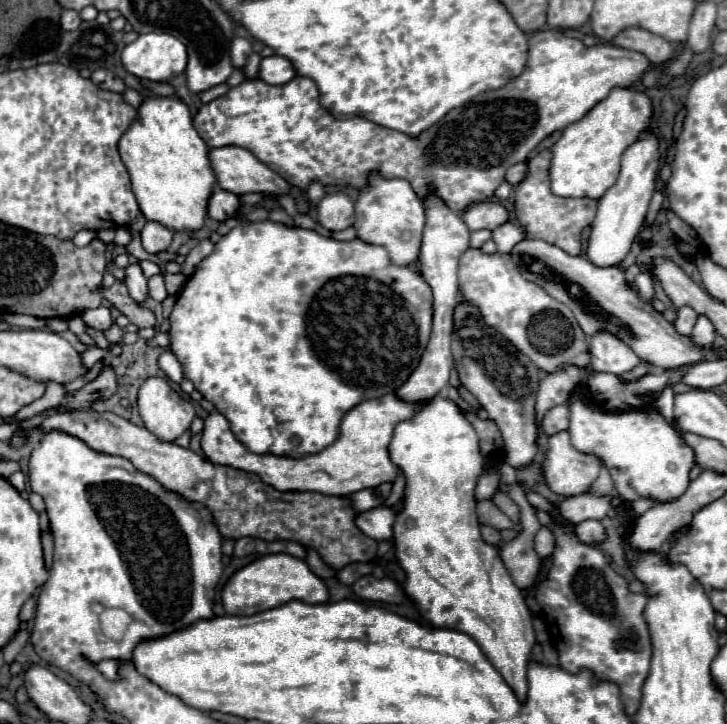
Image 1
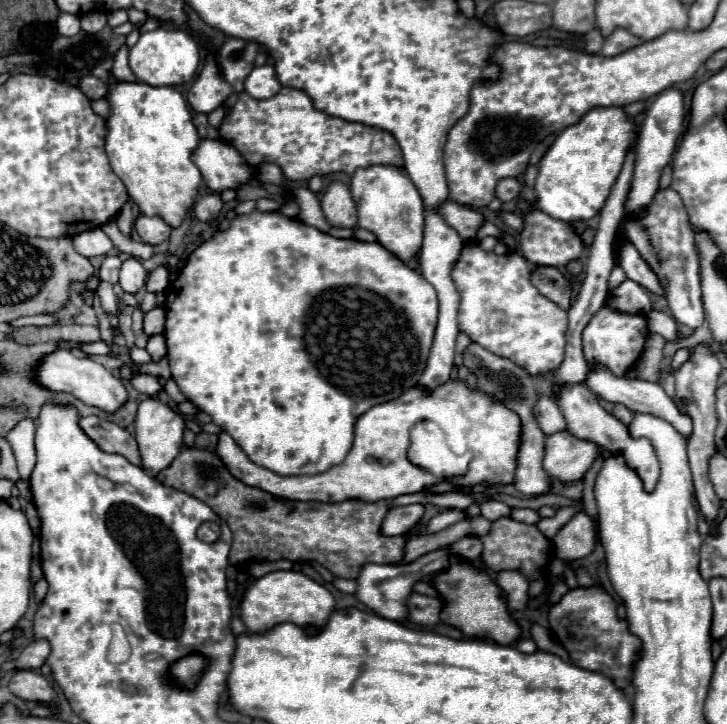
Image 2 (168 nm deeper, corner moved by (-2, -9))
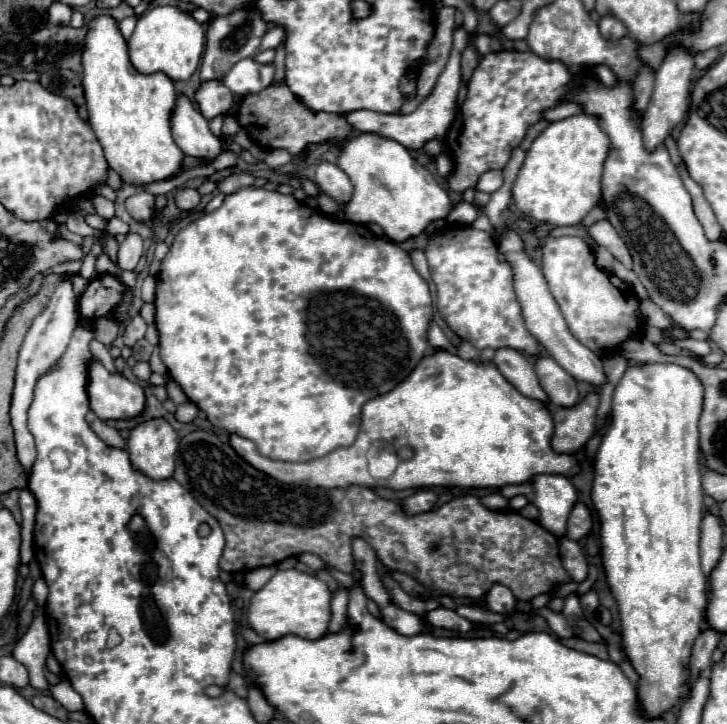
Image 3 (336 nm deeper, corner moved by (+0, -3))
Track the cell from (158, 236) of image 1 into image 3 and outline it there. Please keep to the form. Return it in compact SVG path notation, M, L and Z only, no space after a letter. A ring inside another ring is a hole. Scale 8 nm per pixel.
M138 192L126 200L126 210L138 222L148 222L154 216L154 196L148 192Z

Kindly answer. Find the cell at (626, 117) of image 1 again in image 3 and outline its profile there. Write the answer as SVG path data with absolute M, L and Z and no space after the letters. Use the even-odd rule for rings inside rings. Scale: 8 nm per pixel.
M576 114L560 122L550 122L548 128L532 142L530 150L526 152L524 164L512 184L512 200L516 208L538 222L552 224L552 226L578 226L582 218L596 206L602 198L602 160L606 160L606 134L598 128L598 120L594 116Z

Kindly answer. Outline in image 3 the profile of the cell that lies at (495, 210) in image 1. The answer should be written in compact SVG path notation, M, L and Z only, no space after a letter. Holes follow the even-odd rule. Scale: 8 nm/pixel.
M372 132L346 138L338 150L338 166L354 184L354 194L344 206L346 218L356 224L374 222L382 226L384 234L394 242L422 234L430 222L446 218L452 210L448 192L402 144L392 138Z

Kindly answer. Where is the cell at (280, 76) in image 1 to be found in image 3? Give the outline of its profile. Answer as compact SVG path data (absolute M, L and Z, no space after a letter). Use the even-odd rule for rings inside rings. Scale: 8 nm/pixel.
M246 58L240 60L230 68L230 72L222 78L224 86L230 88L232 94L246 98L252 94L258 94L260 90L268 88L274 82L274 64L262 66L254 64L254 60Z

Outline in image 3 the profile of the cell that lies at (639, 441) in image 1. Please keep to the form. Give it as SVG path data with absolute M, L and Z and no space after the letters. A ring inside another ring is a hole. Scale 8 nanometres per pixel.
M538 356L534 362L540 386L548 394L548 400L558 406L570 406L580 400L576 380L550 356Z

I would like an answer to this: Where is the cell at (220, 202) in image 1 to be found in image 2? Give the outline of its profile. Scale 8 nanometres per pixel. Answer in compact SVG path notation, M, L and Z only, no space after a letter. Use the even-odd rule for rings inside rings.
M218 194L200 196L194 204L194 214L200 222L212 222L222 210L222 198Z

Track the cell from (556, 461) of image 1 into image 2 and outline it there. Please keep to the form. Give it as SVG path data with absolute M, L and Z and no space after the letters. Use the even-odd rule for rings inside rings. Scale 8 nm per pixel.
M556 432L546 438L544 470L560 482L582 480L598 456L598 446L574 438L572 434Z

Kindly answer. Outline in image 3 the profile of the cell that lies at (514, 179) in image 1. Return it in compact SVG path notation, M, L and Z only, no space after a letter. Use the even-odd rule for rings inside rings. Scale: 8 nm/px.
M486 170L478 182L476 182L476 190L480 192L496 192L502 186L502 172L500 170Z

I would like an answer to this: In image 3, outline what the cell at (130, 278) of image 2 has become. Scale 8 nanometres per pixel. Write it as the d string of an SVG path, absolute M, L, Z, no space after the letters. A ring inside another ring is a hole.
M126 234L124 242L120 244L120 250L118 250L118 266L122 270L134 270L138 260L142 256L142 238L140 234Z

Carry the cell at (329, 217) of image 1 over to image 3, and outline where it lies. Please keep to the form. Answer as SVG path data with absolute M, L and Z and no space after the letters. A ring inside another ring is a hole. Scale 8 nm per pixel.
M330 162L318 164L314 182L324 194L332 196L340 204L346 204L352 196L352 182L346 176L346 172L342 172L342 168L338 168L336 164L330 164Z

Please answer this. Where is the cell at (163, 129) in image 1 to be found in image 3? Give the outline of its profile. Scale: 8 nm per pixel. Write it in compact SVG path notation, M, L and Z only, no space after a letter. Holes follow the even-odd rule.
M94 16L88 20L88 32L84 38L84 48L82 48L82 88L84 88L84 98L88 106L88 124L92 126L106 162L112 170L120 174L120 178L128 184L148 184L156 180L164 180L176 172L180 172L182 166L182 150L174 144L172 132L170 132L170 112L174 108L176 100L176 90L172 80L162 74L142 74L138 72L130 58L128 58L128 46L126 40L118 28L118 22L108 16Z

